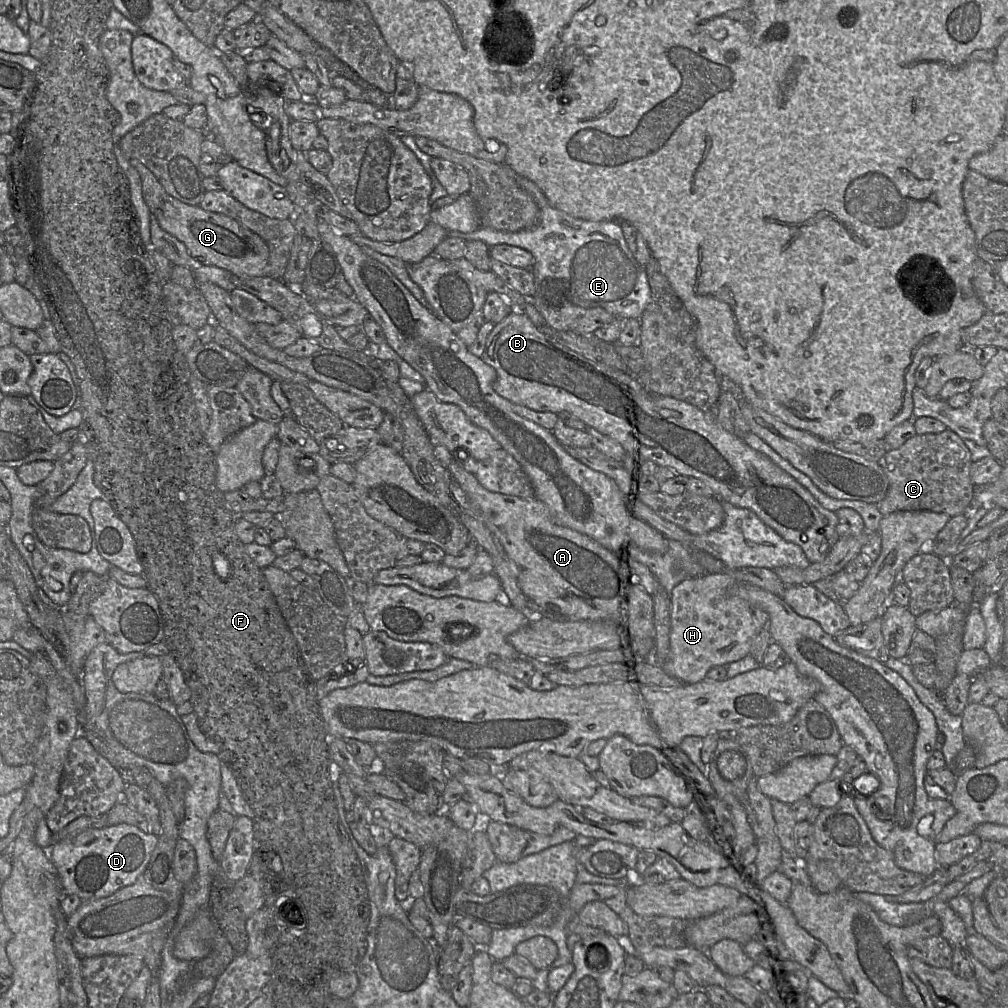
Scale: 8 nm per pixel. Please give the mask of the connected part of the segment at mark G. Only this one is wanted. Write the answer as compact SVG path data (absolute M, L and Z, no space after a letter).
M137 159L129 162L140 175L142 195L150 212L164 231L186 246L195 265L215 266L239 277L266 276L270 253L268 245L258 234L224 214L206 211L170 196L145 165Z

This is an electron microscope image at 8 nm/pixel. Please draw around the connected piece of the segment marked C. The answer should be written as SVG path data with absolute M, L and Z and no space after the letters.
M946 429L938 434L916 434L901 447L889 450L878 462L888 479L889 487L883 500L878 502L877 508L883 516L898 511L931 511L957 516L968 513L975 505L976 487L970 475L972 458L964 441L953 431Z

